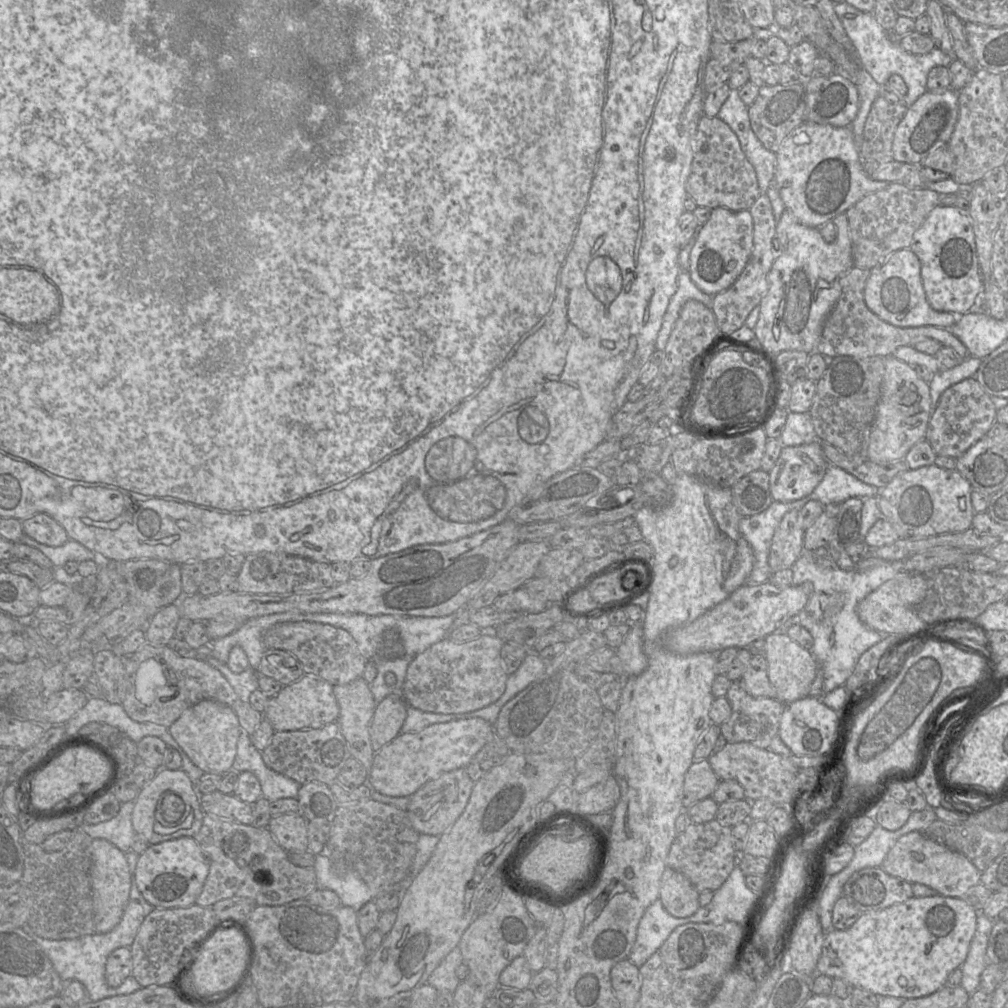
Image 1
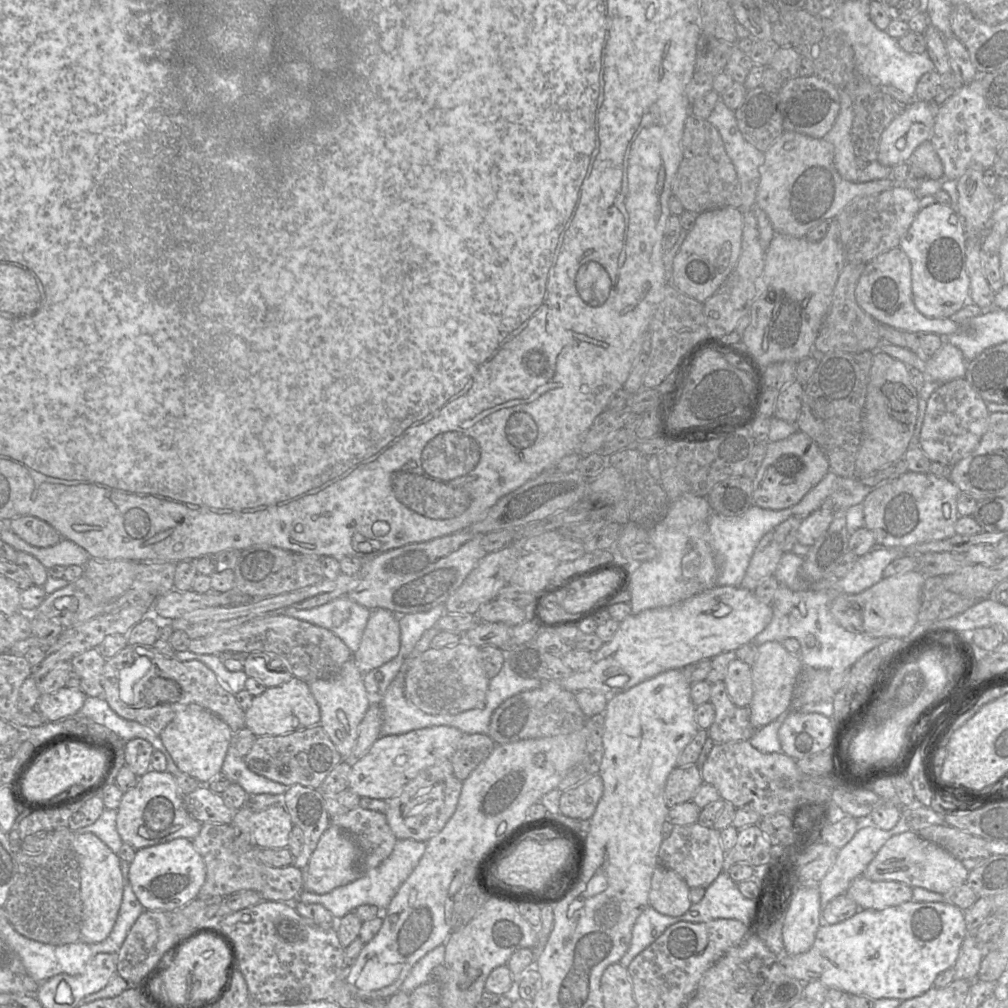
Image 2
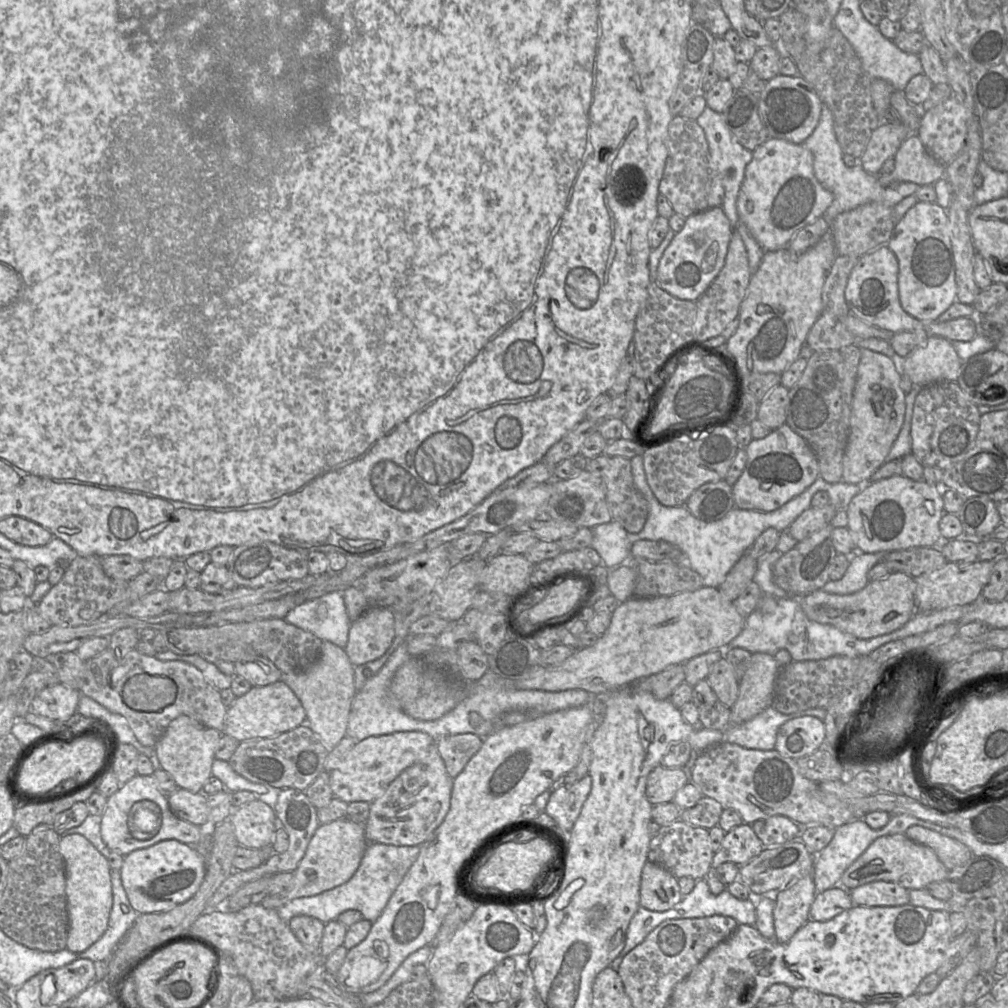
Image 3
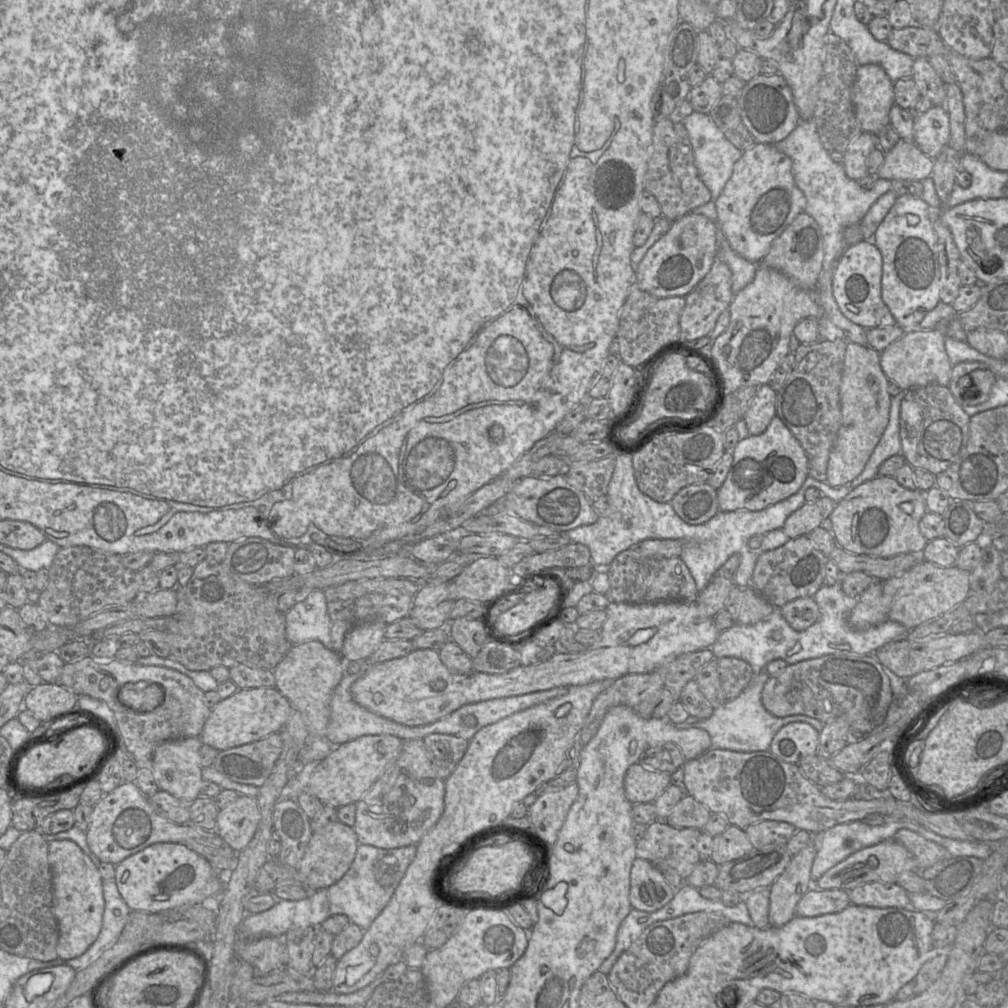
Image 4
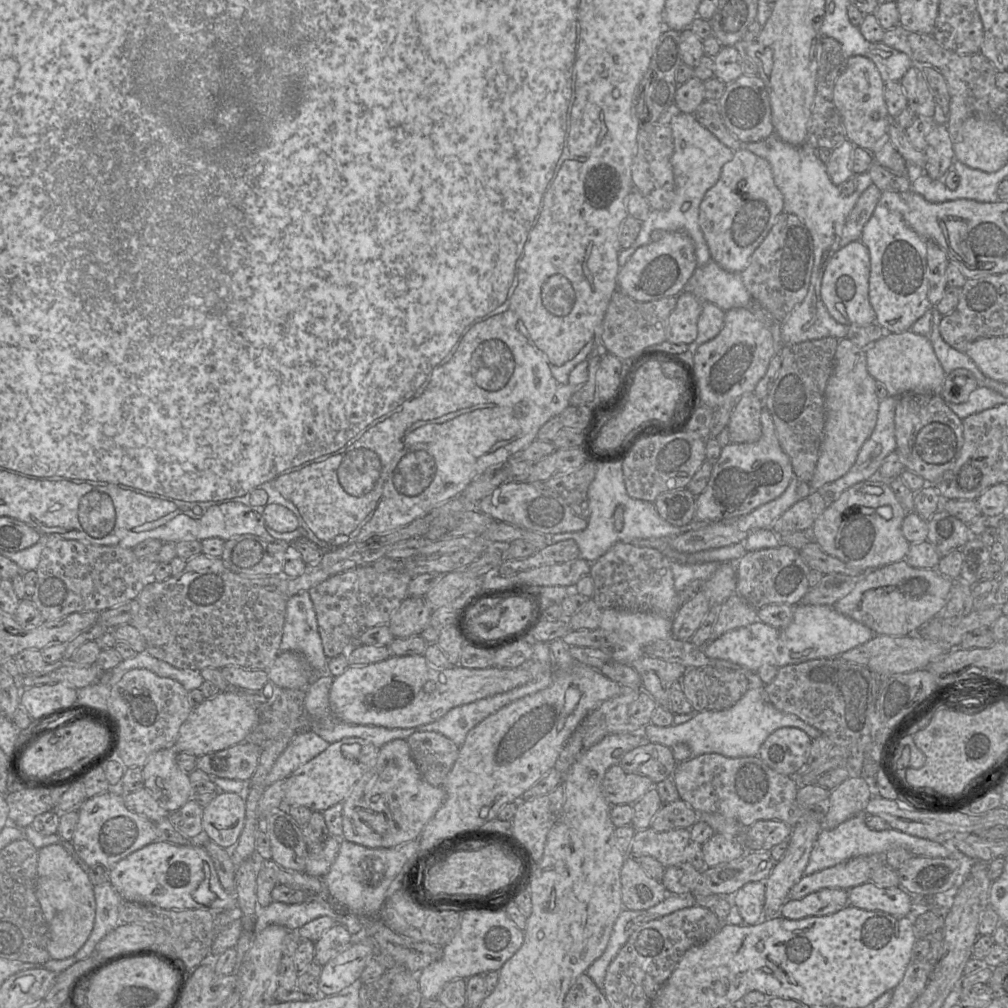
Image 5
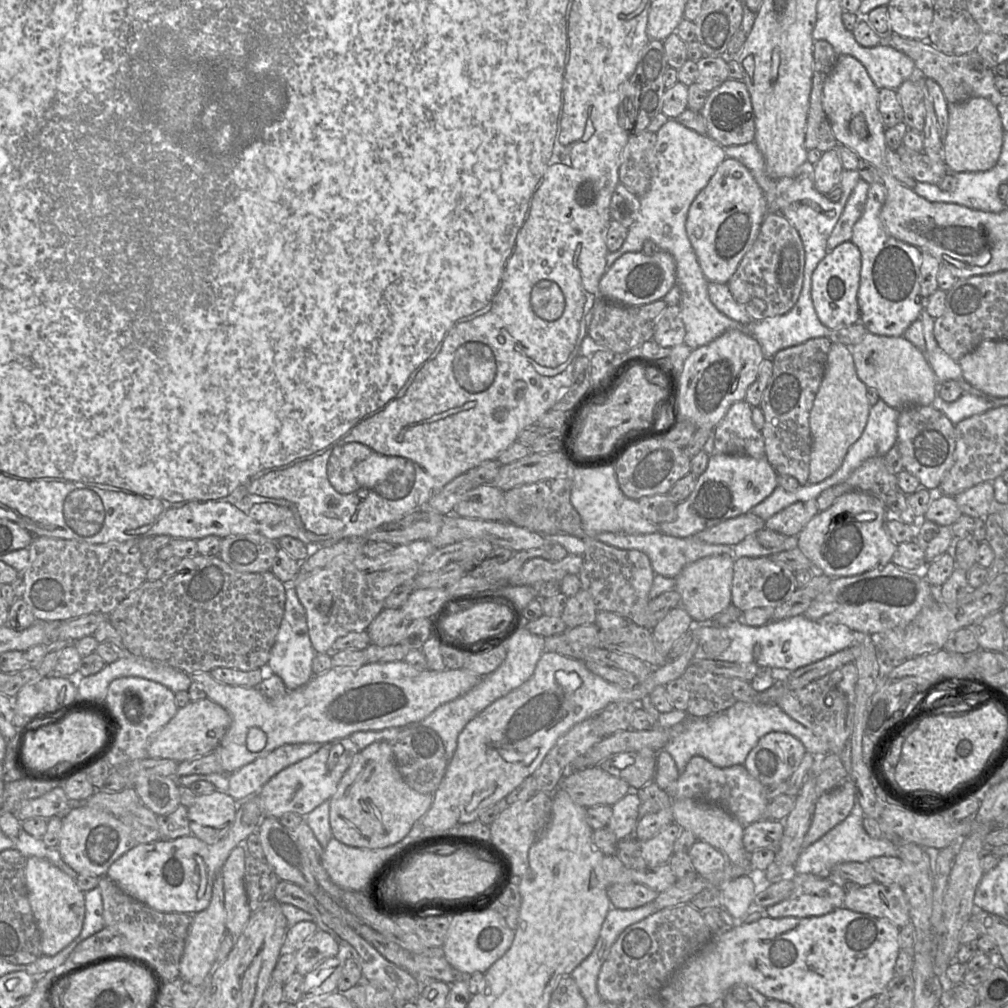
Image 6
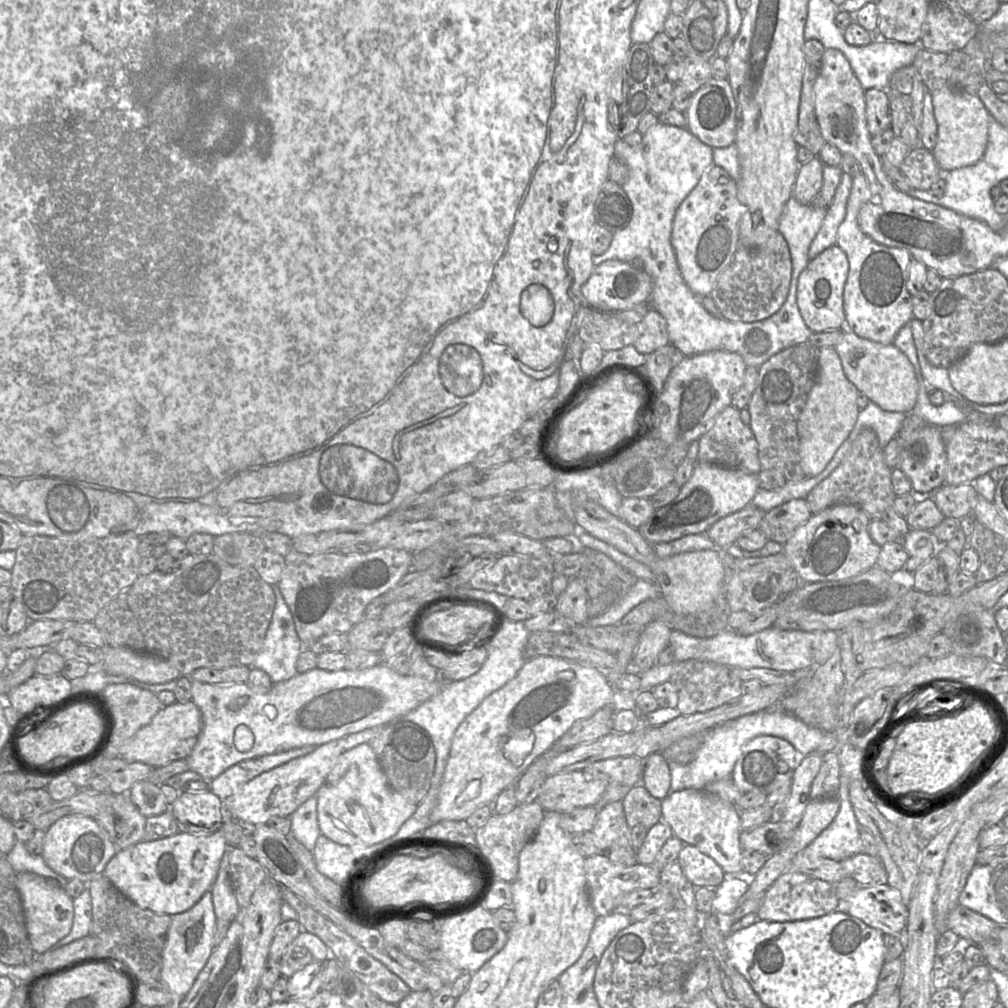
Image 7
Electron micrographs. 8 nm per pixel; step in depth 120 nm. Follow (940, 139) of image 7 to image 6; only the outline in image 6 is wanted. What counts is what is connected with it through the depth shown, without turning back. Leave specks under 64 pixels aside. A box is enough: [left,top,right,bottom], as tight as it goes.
[942,97,1004,172]

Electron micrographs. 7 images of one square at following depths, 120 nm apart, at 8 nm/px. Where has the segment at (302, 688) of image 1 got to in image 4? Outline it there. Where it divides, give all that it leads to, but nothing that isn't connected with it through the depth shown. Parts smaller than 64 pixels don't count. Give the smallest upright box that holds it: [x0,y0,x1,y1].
[199,686,292,751]

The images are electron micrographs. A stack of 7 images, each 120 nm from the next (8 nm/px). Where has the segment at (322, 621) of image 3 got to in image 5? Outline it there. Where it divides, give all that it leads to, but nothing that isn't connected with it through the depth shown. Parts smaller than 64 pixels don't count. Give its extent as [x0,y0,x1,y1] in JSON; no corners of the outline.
[280,591,328,678]

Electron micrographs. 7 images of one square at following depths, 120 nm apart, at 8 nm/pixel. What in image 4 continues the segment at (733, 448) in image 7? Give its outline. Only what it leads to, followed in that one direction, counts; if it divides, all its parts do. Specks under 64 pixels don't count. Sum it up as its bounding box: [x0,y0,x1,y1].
[743,384,776,435]

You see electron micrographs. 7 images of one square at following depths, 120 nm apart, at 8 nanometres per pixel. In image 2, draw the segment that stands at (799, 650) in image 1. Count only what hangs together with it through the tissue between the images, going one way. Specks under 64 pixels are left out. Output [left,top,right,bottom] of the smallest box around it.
[750,642,804,728]

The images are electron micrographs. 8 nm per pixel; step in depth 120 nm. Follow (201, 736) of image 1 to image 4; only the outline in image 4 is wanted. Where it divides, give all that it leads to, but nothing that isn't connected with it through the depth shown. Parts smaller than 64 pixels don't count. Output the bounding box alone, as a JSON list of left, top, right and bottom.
[151,737,203,803]

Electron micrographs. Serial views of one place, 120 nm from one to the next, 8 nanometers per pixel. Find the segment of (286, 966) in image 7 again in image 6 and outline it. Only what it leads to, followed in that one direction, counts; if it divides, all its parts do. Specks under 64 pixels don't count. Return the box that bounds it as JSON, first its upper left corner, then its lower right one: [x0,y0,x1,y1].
[295,930,339,975]

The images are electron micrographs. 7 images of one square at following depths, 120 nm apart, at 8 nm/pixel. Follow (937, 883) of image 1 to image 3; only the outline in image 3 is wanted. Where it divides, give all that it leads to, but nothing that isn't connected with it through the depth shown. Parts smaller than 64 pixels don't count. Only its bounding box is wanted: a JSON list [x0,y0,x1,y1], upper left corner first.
[840,834,949,890]

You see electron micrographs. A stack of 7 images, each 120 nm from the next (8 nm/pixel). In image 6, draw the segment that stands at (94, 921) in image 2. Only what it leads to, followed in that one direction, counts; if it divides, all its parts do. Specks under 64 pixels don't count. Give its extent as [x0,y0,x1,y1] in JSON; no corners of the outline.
[24,858,85,956]

